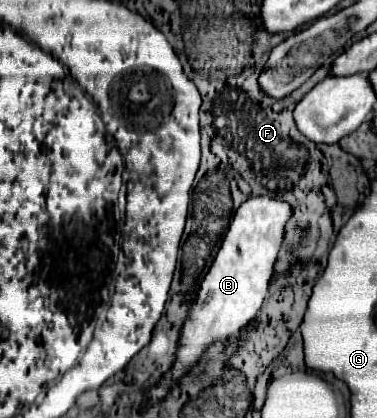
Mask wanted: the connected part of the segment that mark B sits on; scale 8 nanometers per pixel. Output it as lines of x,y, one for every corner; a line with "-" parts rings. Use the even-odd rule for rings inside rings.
250,197
246,203
238,207
226,231
222,247
204,281
200,283
196,299
188,311
186,323
182,327
182,343
176,355
176,363
170,369
170,373
166,373
164,379
148,393
148,401
162,401
166,393
174,387
174,383
166,381
170,379
170,375
180,379
180,375
184,375
198,361
198,357
210,343
238,333
246,323
250,323
256,317
268,293
268,281
290,215
292,209
288,203
270,197

